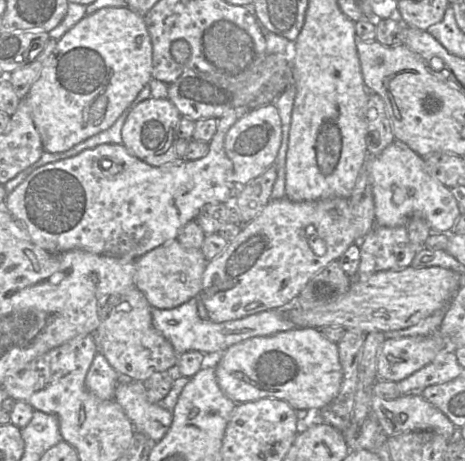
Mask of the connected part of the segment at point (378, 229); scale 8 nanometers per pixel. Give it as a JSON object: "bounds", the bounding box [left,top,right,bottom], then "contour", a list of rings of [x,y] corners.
{"bounds":[357,225,417,277],"contour":[[[375,225],[359,242],[359,248],[357,277],[368,277],[379,271],[409,267],[417,252],[410,242],[407,225]]]}

